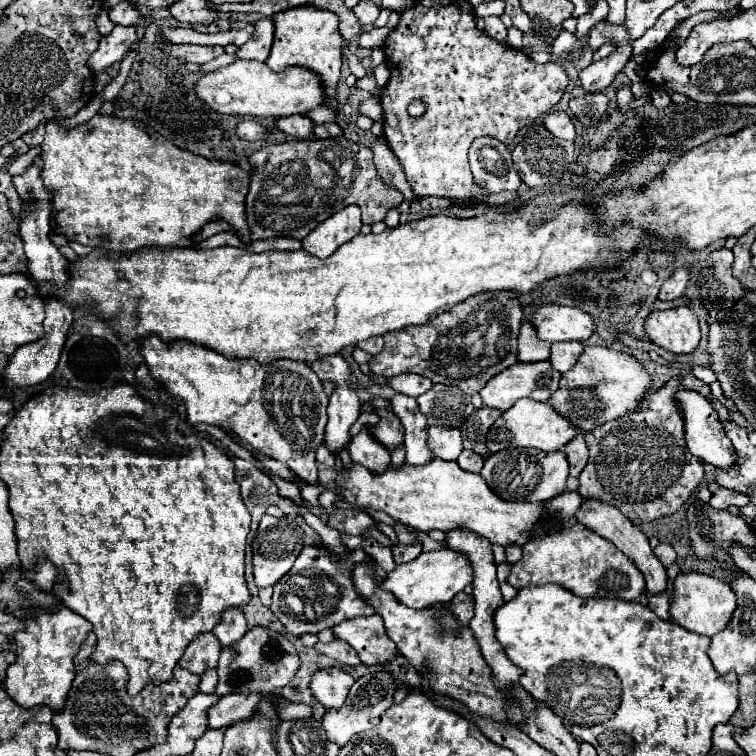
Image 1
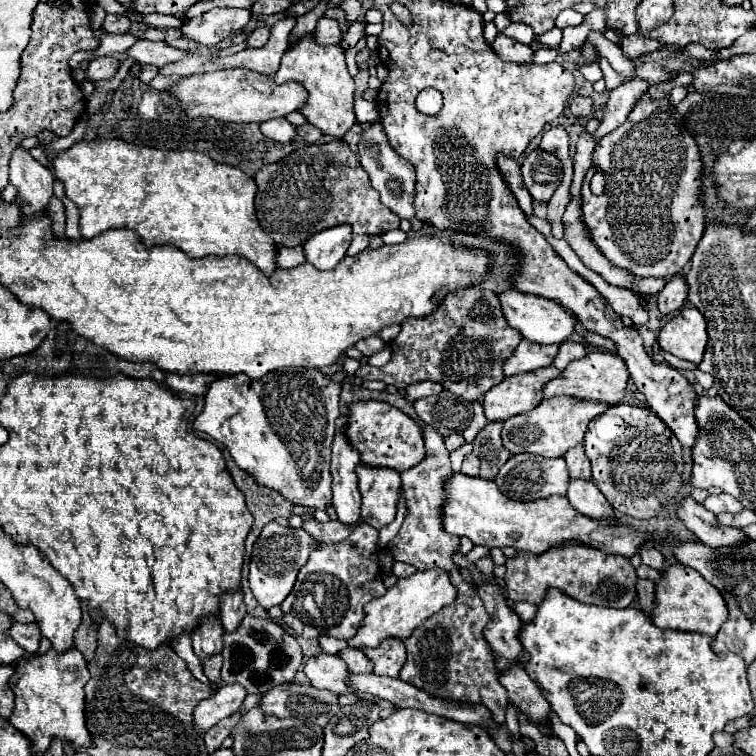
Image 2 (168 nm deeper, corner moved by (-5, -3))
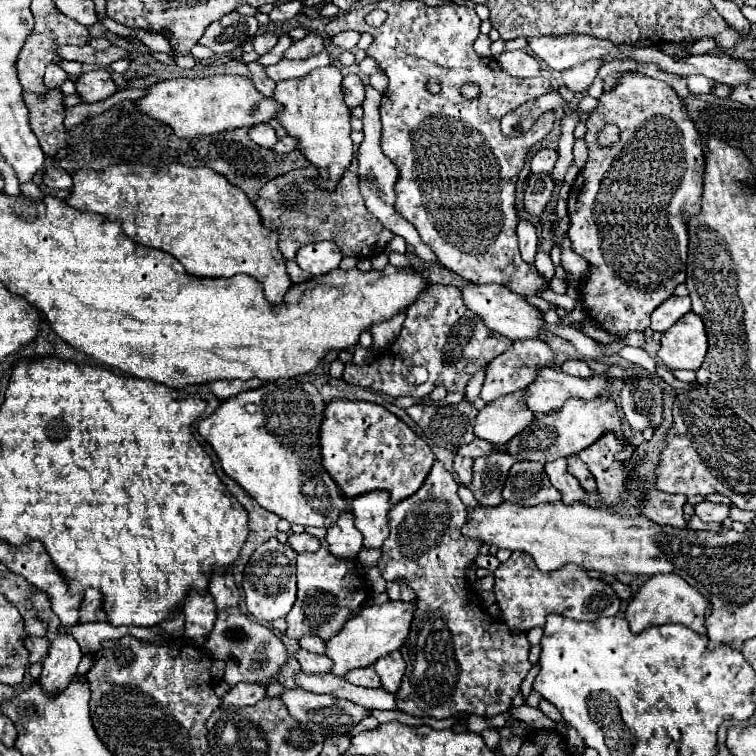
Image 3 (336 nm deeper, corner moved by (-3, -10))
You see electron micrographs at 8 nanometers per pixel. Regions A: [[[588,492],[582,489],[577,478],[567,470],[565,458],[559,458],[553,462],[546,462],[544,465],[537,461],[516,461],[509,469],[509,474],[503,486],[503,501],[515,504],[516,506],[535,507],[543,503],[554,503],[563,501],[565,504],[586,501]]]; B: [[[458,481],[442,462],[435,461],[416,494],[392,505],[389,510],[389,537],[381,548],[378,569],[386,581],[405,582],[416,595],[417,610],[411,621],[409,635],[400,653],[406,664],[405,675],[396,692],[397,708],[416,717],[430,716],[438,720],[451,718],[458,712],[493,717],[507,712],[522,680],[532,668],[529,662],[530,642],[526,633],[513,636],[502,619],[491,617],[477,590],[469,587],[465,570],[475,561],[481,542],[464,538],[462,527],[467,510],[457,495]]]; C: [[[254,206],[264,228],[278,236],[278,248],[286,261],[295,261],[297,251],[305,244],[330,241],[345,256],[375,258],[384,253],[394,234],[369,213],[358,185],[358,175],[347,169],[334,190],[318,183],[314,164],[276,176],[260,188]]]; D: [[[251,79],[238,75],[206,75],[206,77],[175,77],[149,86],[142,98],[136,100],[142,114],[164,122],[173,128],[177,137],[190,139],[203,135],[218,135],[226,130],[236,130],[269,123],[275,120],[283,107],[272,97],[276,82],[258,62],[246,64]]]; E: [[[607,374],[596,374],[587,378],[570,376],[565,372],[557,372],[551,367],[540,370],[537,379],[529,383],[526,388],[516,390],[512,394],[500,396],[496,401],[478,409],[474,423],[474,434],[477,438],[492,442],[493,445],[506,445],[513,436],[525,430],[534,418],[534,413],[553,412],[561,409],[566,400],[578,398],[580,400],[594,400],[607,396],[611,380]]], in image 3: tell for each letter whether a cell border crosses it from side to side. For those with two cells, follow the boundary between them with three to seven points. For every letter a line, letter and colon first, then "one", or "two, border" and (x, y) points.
A: two, border (544, 465), (545, 475), (560, 493), (562, 500)
B: one
C: one
D: two, border (251, 79), (252, 84), (259, 91), (271, 97)
E: two, border (526, 388), (525, 405), (533, 413)

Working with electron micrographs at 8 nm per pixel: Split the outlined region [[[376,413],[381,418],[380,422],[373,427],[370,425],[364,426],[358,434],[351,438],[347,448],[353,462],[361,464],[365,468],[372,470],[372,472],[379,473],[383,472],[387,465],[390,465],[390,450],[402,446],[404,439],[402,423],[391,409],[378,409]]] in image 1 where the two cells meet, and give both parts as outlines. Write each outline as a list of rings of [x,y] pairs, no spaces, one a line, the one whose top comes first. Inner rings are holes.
[[[378,409],[376,411],[381,420],[371,427],[372,434],[386,449],[395,449],[404,443],[403,427],[400,420],[391,409]]]
[[[370,425],[364,426],[358,434],[351,438],[347,448],[353,462],[361,464],[372,472],[383,472],[383,469],[390,465],[390,450],[376,440]]]

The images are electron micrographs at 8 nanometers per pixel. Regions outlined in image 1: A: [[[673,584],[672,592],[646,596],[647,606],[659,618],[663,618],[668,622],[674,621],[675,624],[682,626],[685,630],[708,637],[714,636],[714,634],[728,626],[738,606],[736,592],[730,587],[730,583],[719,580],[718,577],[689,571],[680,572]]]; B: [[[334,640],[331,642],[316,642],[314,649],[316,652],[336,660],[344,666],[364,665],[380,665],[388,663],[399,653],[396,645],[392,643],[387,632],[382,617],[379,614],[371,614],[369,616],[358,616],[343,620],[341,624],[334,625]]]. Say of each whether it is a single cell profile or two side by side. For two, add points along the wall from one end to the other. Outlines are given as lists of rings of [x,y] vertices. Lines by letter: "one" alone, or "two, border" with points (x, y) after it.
A: two, border (670, 592), (668, 611), (673, 620)
B: two, border (335, 638), (338, 637), (345, 641), (357, 653), (361, 662)

